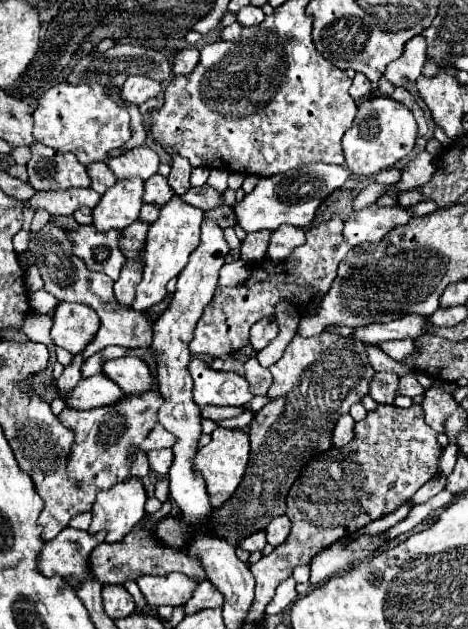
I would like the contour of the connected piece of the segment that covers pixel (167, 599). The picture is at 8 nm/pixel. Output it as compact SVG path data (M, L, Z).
M167 573L167 575L141 575L137 585L149 605L149 609L157 609L161 605L177 607L191 599L195 591L193 579L183 573Z

